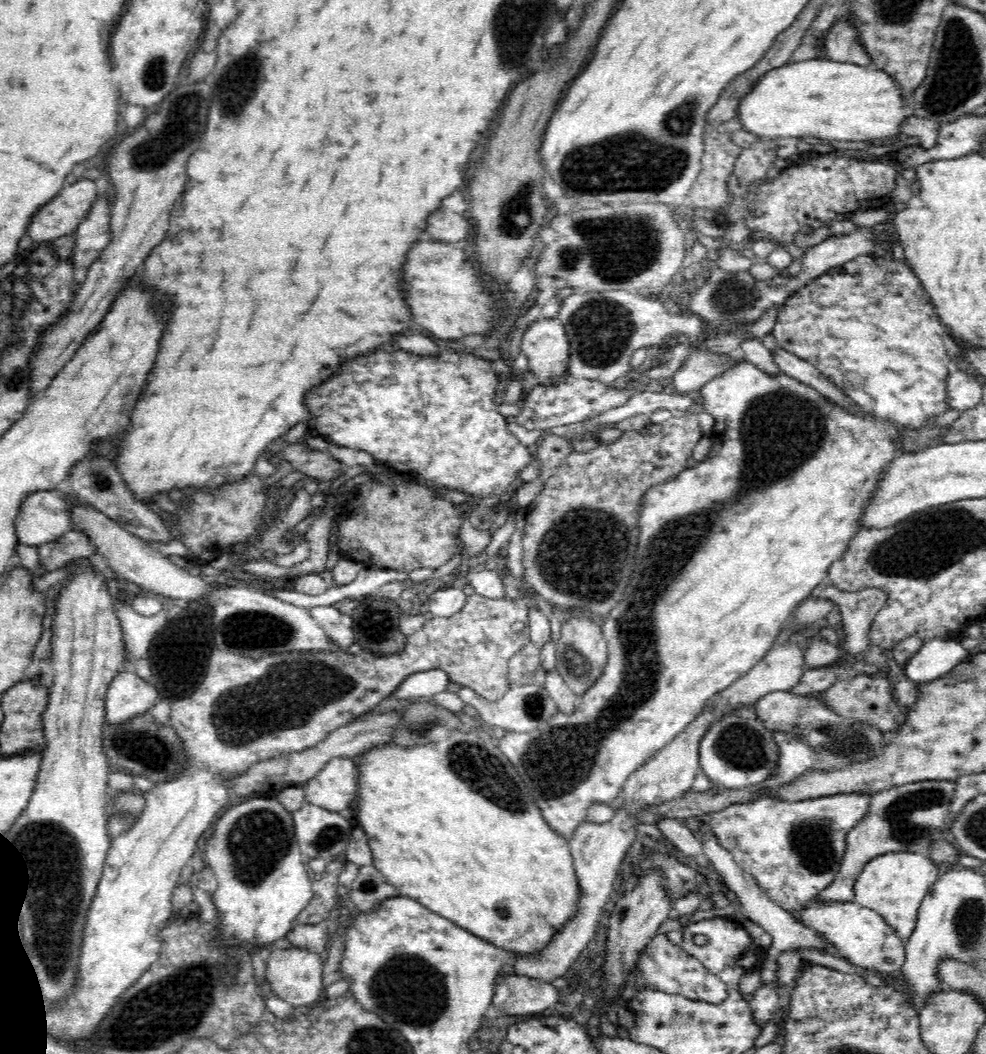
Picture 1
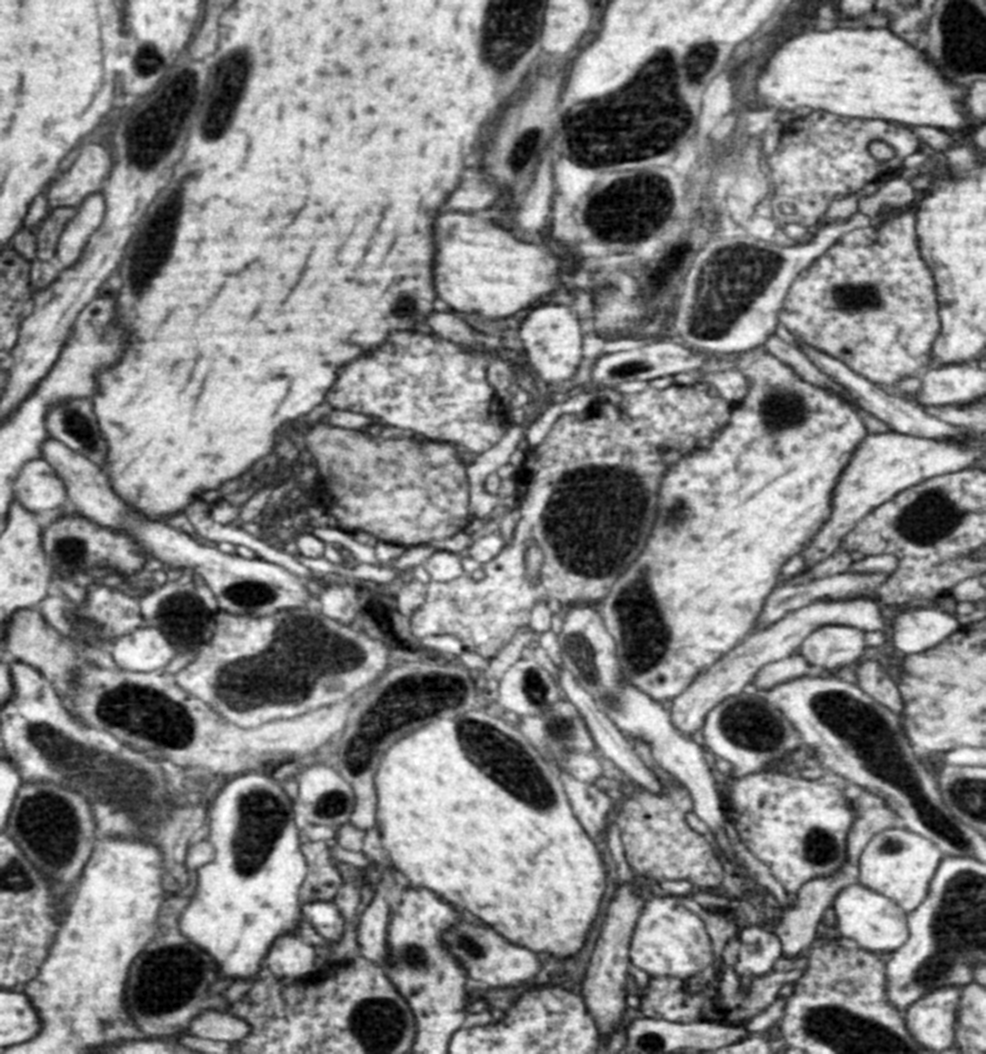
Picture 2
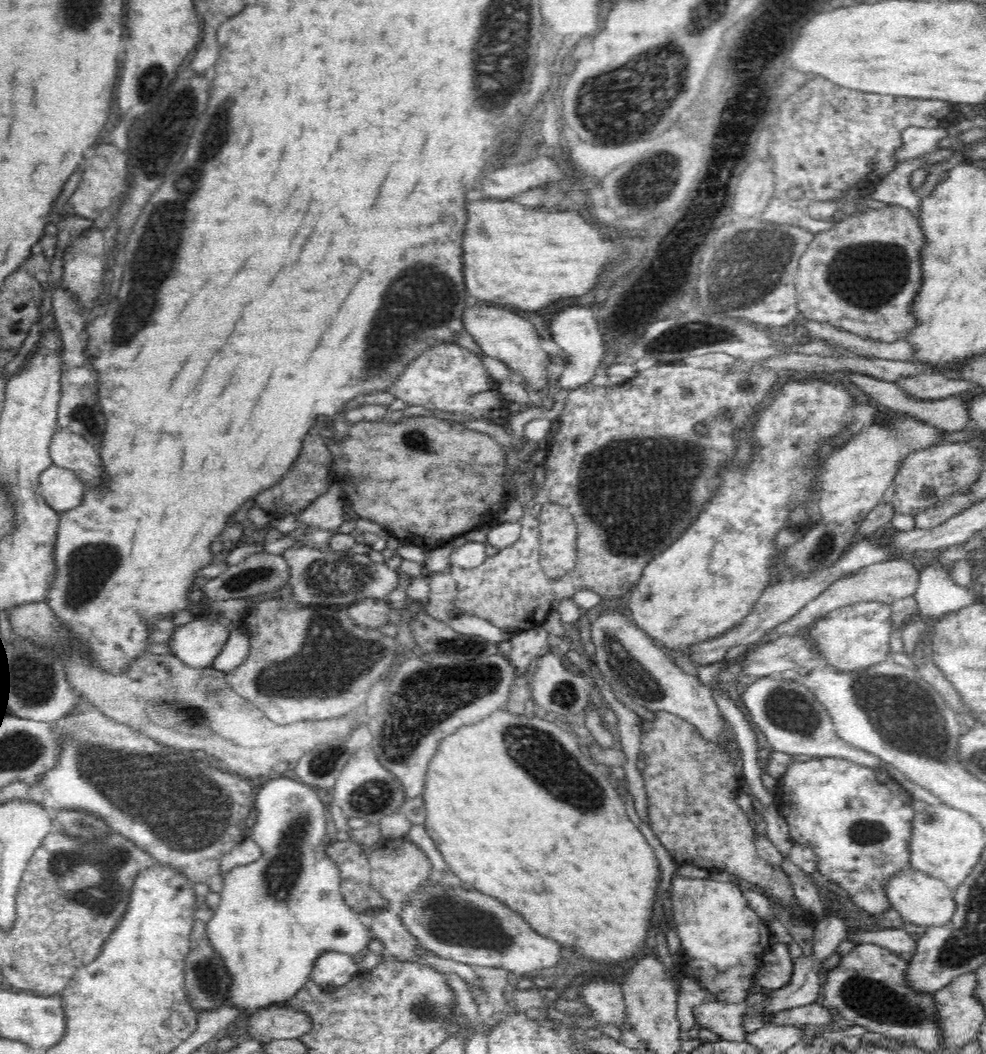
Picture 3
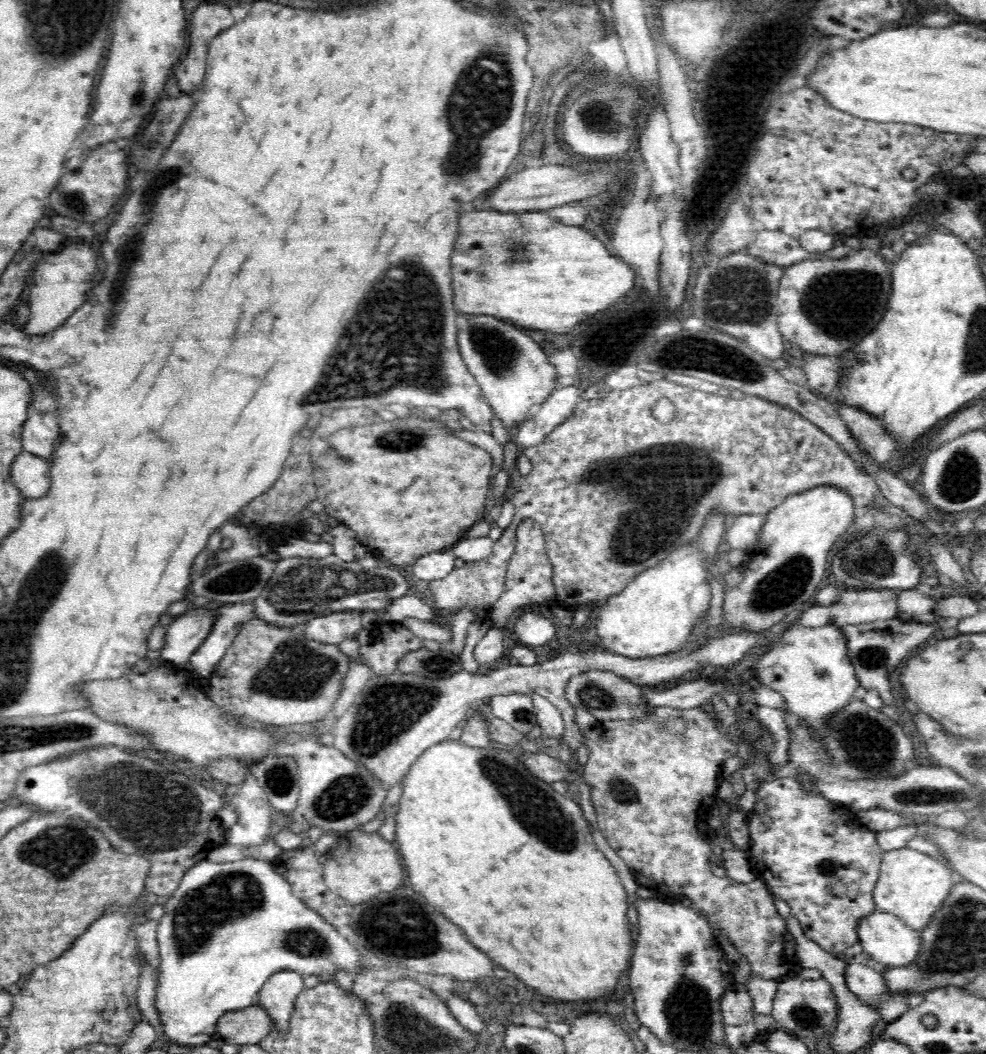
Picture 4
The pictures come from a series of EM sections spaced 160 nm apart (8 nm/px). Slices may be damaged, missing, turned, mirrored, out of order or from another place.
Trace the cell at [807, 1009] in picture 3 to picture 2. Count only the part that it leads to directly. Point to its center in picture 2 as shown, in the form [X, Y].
[645, 1036]

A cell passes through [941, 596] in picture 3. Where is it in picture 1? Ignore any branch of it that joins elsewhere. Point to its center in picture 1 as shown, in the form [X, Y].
[937, 656]

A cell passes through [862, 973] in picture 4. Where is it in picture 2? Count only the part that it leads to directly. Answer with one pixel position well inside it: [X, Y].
[724, 1002]

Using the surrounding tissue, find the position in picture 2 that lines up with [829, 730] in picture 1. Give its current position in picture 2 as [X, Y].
[831, 701]

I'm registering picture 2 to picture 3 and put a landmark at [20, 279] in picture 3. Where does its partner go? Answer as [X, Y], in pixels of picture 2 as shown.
[5, 272]

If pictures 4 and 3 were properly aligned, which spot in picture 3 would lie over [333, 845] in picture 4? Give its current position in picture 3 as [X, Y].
[372, 838]

